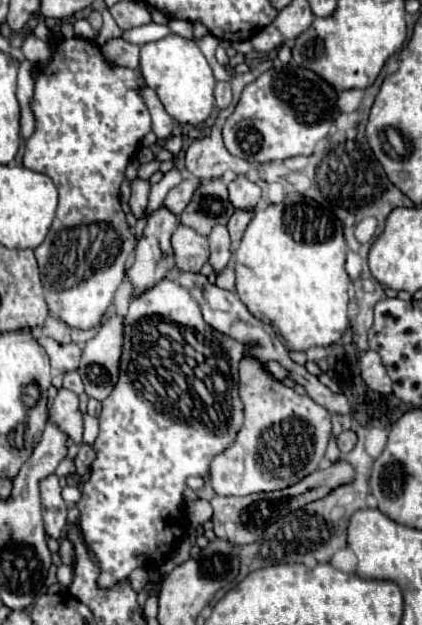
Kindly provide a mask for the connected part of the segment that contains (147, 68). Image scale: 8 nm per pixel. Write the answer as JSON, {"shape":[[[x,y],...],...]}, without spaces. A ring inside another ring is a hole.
{"shape":[[[171,33],[159,41],[143,45],[141,47],[141,73],[145,77],[147,87],[151,87],[157,93],[167,113],[179,123],[199,125],[211,115],[213,105],[215,105],[213,89],[217,81],[213,77],[213,71],[207,59],[203,57],[203,53],[199,51],[193,39],[183,39]]]}

